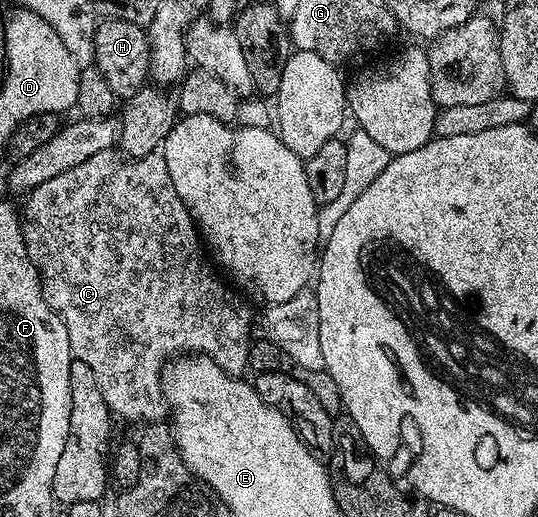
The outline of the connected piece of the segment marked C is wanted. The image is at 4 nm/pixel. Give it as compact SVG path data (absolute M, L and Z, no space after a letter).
M115 150L94 153L94 157L82 161L82 165L74 165L74 169L66 169L66 173L58 173L58 177L53 177L51 181L42 181L42 185L28 192L23 203L24 240L30 261L36 267L36 274L40 276L42 293L52 312L59 317L62 325L66 325L66 337L70 337L73 359L86 361L86 365L90 365L94 377L98 377L102 397L106 397L106 405L115 416L120 418L121 415L132 423L147 425L163 420L169 414L170 408L164 401L160 374L164 372L166 364L173 357L179 357L185 353L205 355L233 377L243 376L249 370L248 344L252 342L254 318L248 312L247 305L235 295L237 292L231 286L228 288L208 268L208 263L204 260L206 251L202 246L198 228L192 222L192 214L186 209L182 197L178 197L178 189L174 189L174 181L170 181L170 169L166 169L163 154L157 153L141 159L130 159Z

